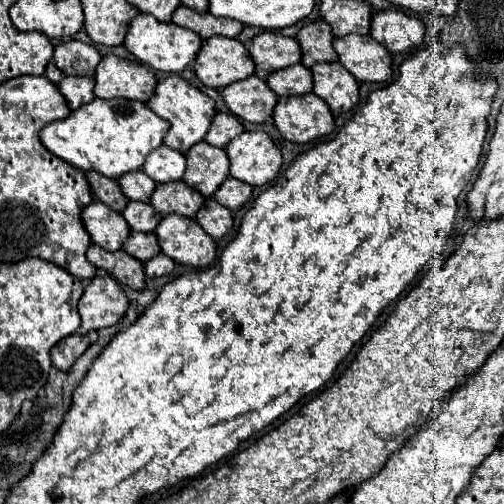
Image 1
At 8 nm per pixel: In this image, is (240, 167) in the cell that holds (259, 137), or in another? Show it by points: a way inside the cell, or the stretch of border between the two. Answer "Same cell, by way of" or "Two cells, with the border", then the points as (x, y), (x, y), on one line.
Same cell, by way of (251, 144)

